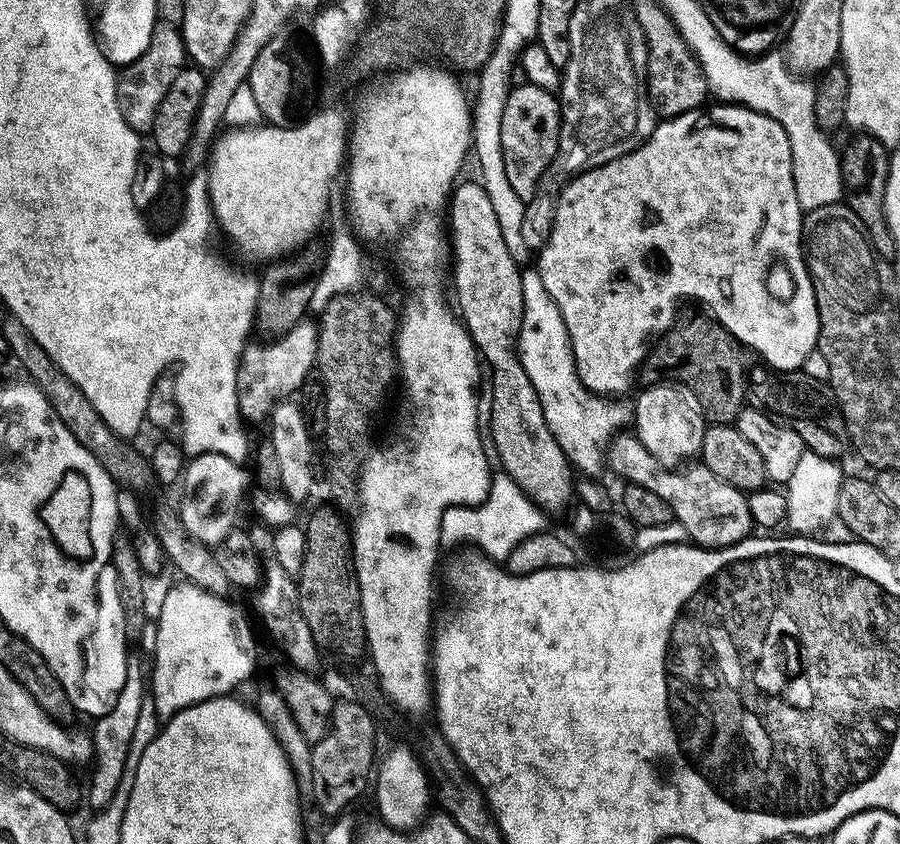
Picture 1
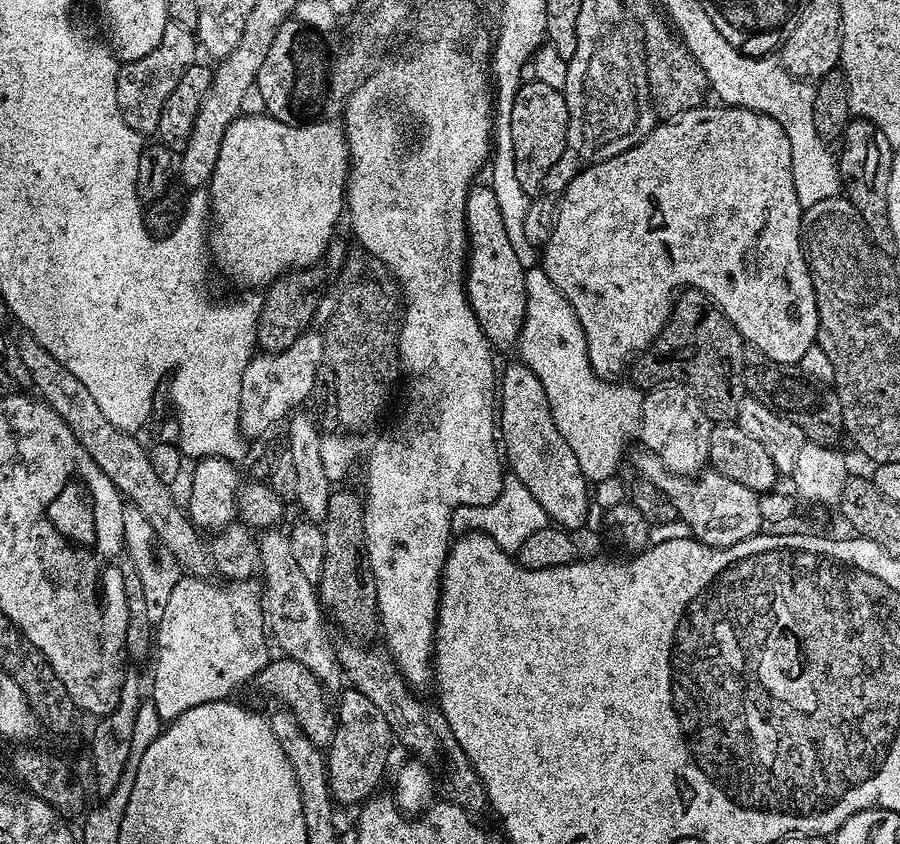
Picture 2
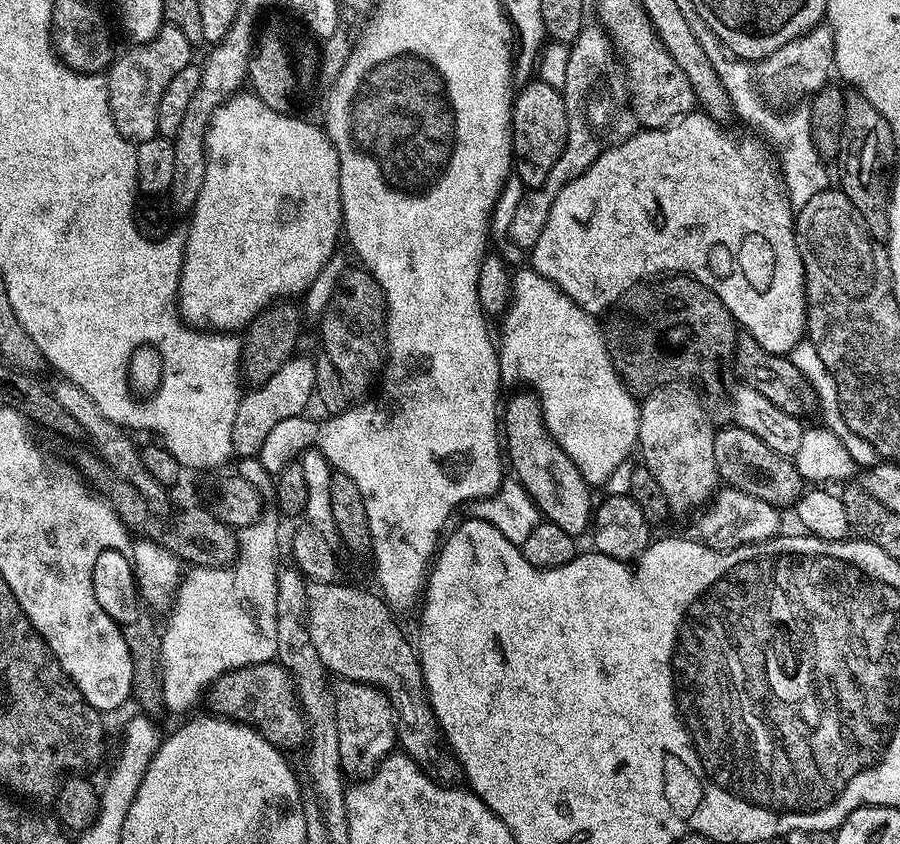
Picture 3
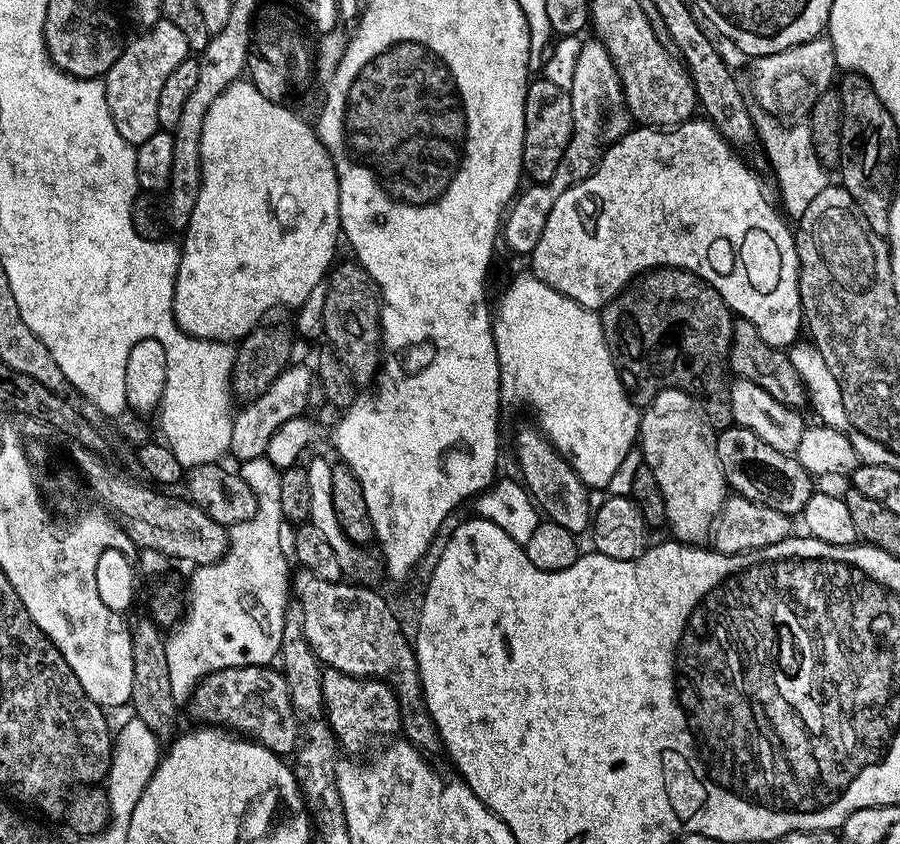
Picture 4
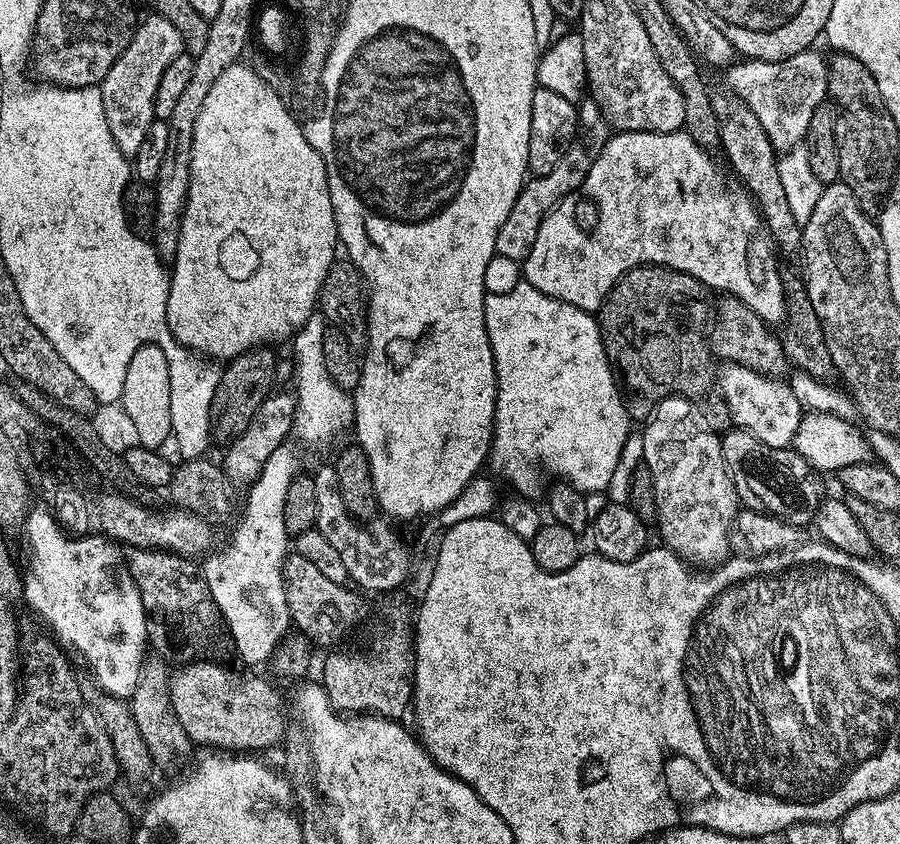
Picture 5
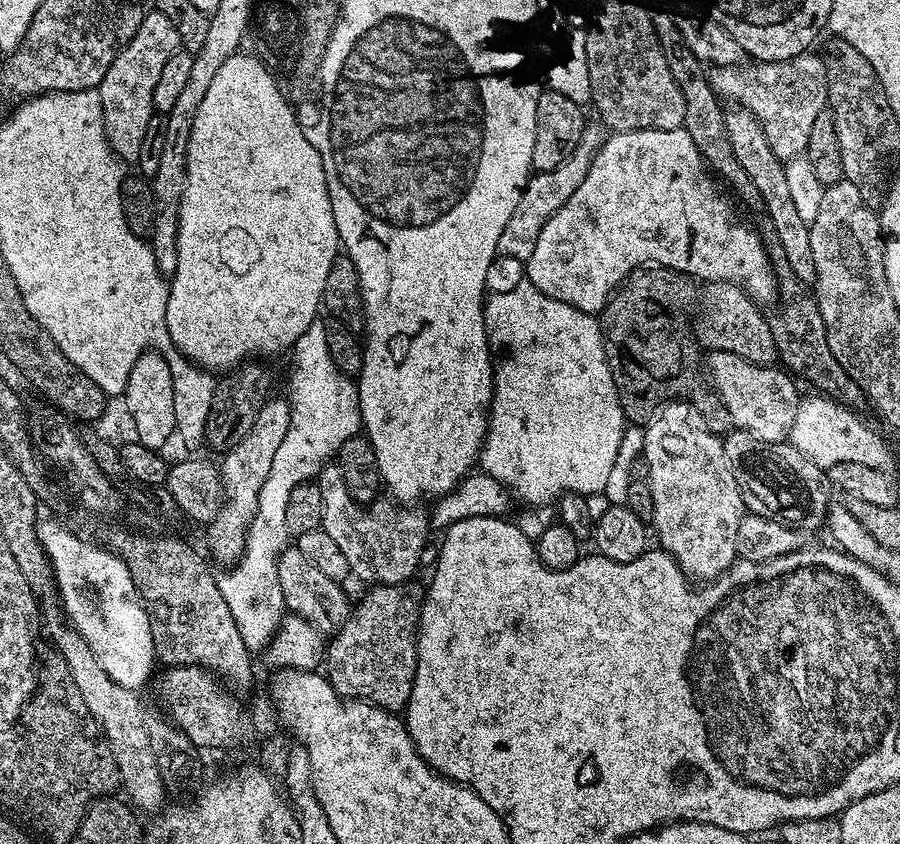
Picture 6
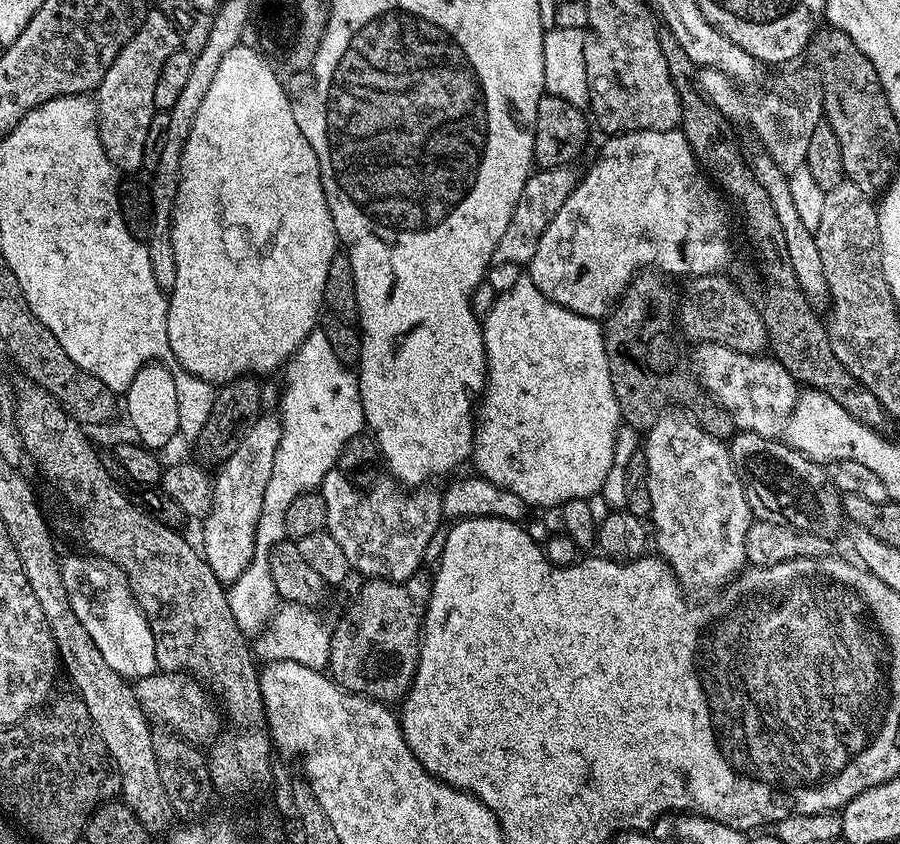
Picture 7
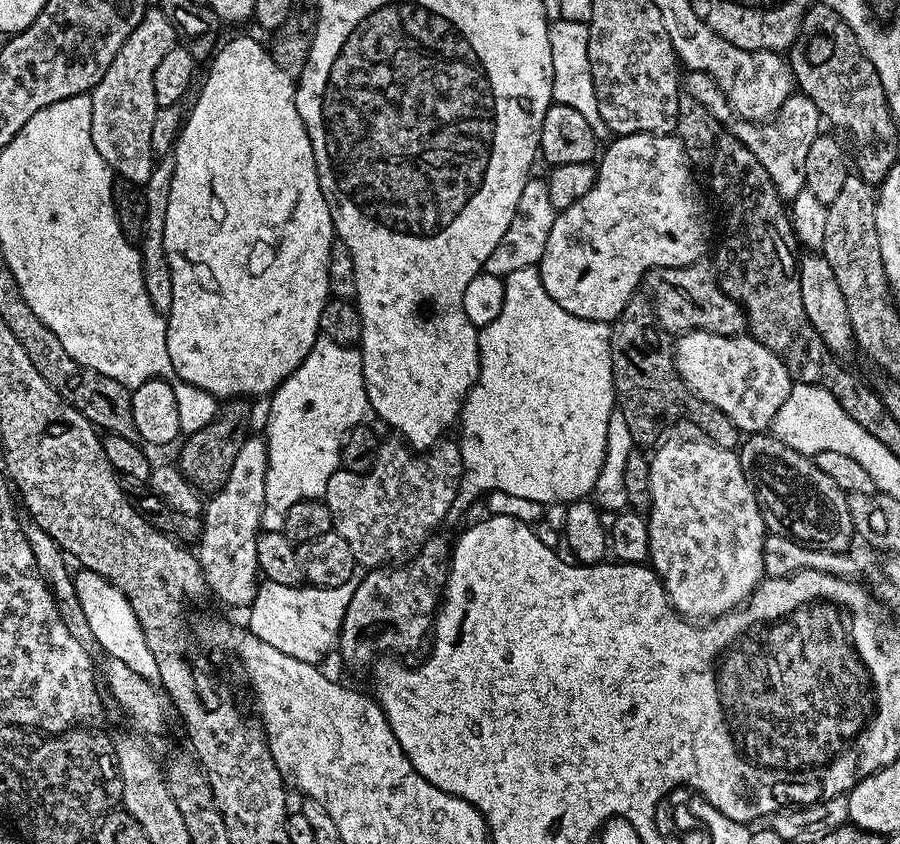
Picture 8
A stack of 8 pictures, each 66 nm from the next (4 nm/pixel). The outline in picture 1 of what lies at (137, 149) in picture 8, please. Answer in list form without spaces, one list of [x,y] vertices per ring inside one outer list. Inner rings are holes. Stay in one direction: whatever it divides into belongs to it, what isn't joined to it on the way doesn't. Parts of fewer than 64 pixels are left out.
[[[157,23],[146,52],[127,65],[118,76],[118,98],[122,118],[126,118],[126,122],[135,132],[151,133],[158,108],[162,106],[162,100],[166,98],[170,86],[174,86],[178,74],[186,67],[187,60],[188,51],[184,48],[181,29],[174,24]]]

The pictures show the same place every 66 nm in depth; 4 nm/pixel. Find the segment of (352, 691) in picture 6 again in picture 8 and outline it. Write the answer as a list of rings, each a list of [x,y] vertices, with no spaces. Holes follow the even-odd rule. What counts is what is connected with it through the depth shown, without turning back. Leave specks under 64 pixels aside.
[[[432,534],[427,537],[428,541],[421,546],[416,552],[416,557],[409,564],[404,564],[401,568],[388,569],[387,566],[381,566],[368,571],[355,581],[356,589],[354,590],[354,598],[350,598],[350,606],[346,606],[346,618],[342,618],[342,626],[340,627],[340,639],[338,641],[338,653],[352,668],[367,669],[377,658],[387,657],[389,654],[400,654],[396,652],[408,652],[411,648],[416,648],[420,644],[420,639],[424,636],[424,631],[431,629],[434,624],[433,613],[440,607],[440,602],[444,594],[444,584],[448,580],[448,570],[450,567],[450,544],[449,541],[444,541],[440,534]]]

